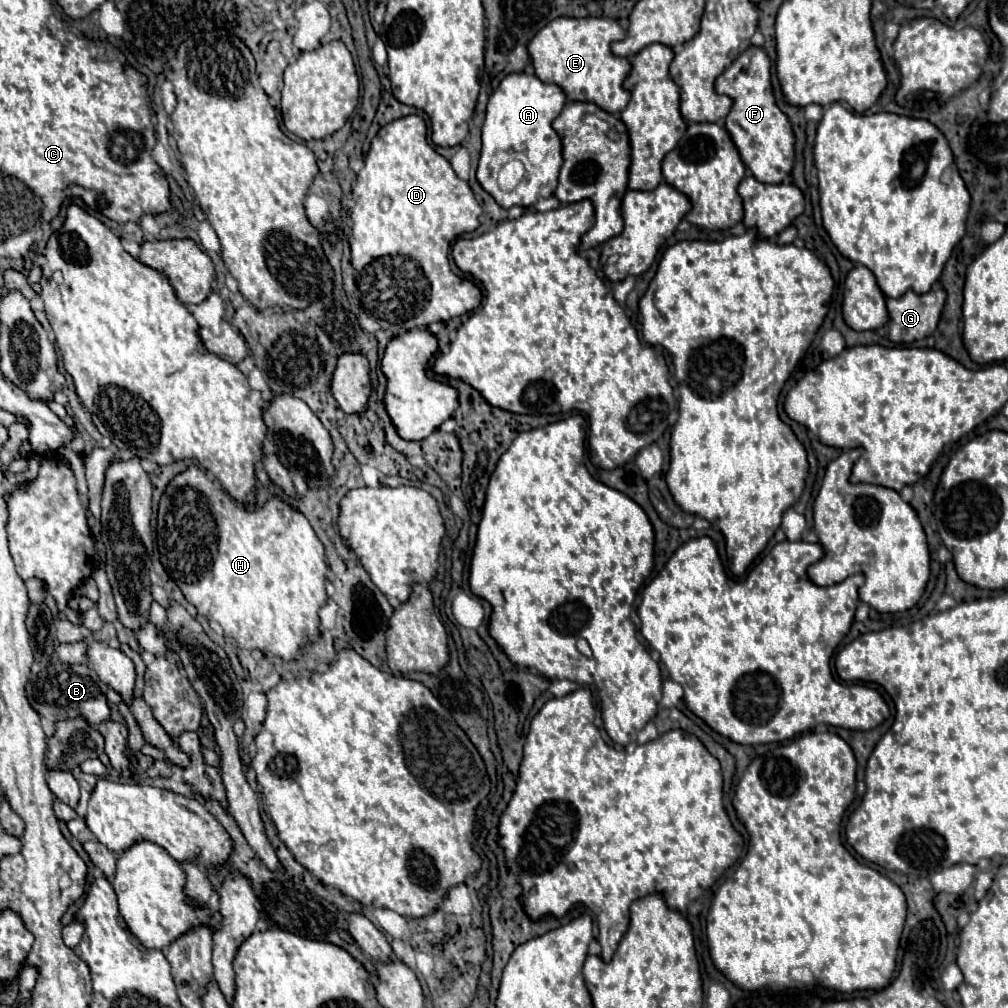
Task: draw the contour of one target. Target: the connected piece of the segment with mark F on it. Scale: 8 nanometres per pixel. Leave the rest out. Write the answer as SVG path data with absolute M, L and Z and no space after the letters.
M750 46L742 52L716 80L716 92L732 96L734 104L726 116L726 130L730 132L746 168L760 180L768 184L780 184L786 180L794 166L794 130L788 116L778 108L772 94L772 74L770 58L758 48Z

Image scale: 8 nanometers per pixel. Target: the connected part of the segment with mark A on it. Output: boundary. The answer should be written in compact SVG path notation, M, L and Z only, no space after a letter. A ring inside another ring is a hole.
M512 72L508 74L496 92L488 100L486 122L482 126L482 154L476 170L476 178L486 192L490 192L502 208L514 204L532 208L540 196L552 196L558 184L558 172L562 166L562 140L560 134L552 128L552 122L558 118L566 104L566 94L556 84L542 82L536 74ZM520 160L526 166L524 178L512 192L504 192L496 184L500 168L510 162Z

